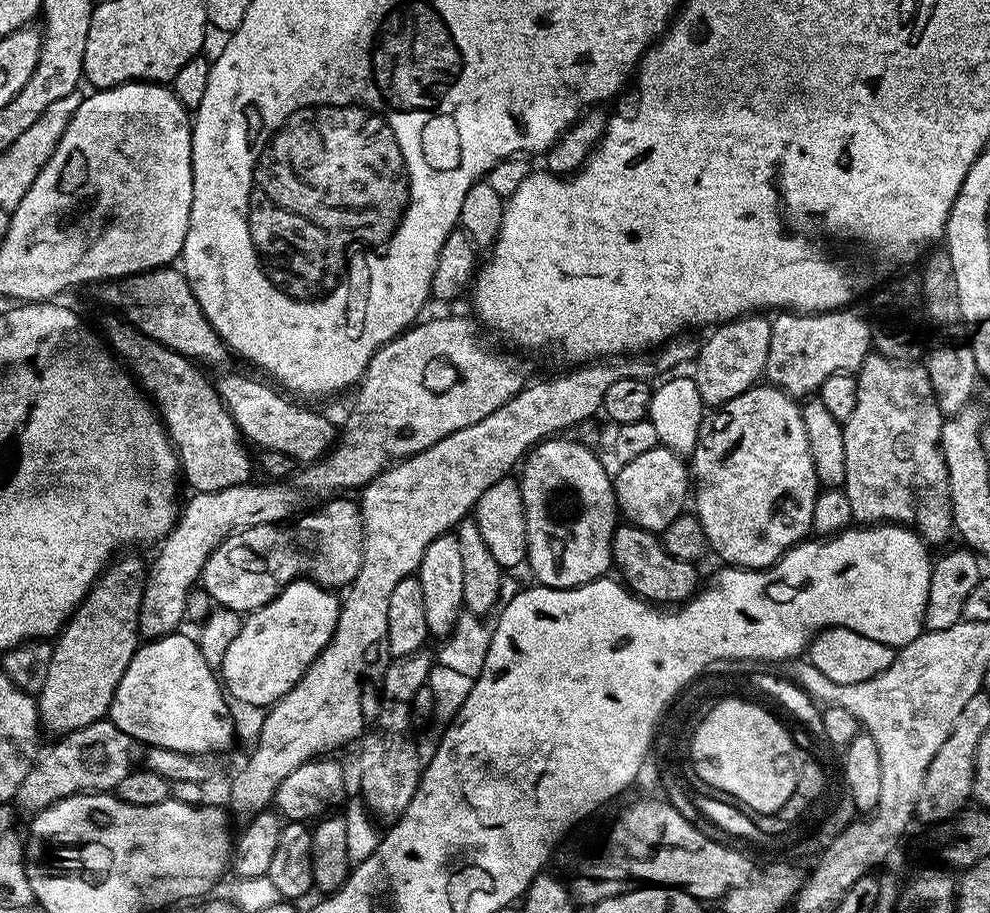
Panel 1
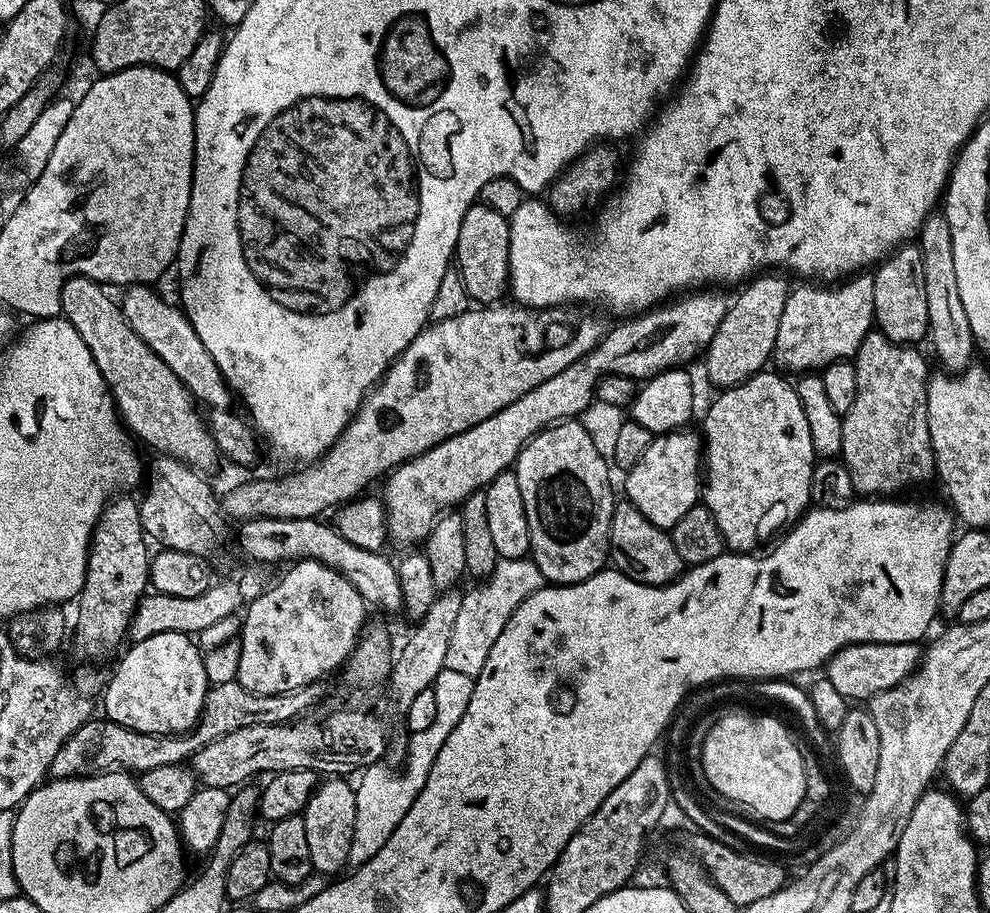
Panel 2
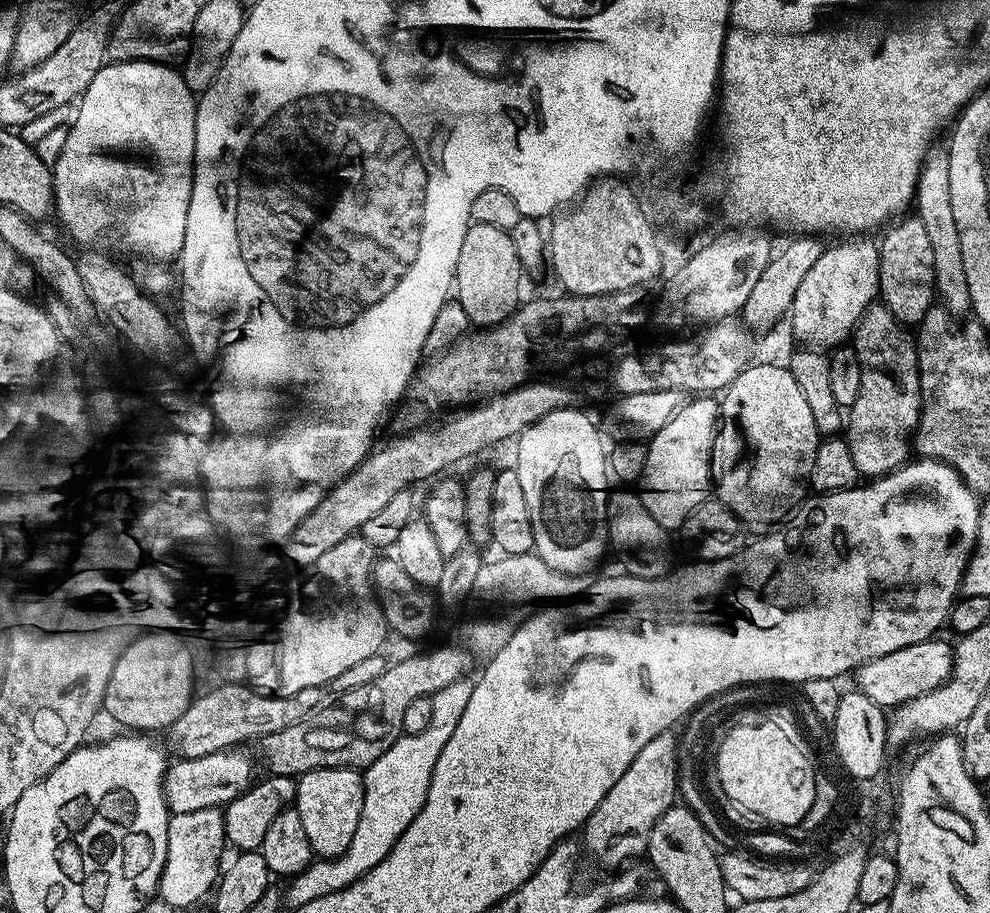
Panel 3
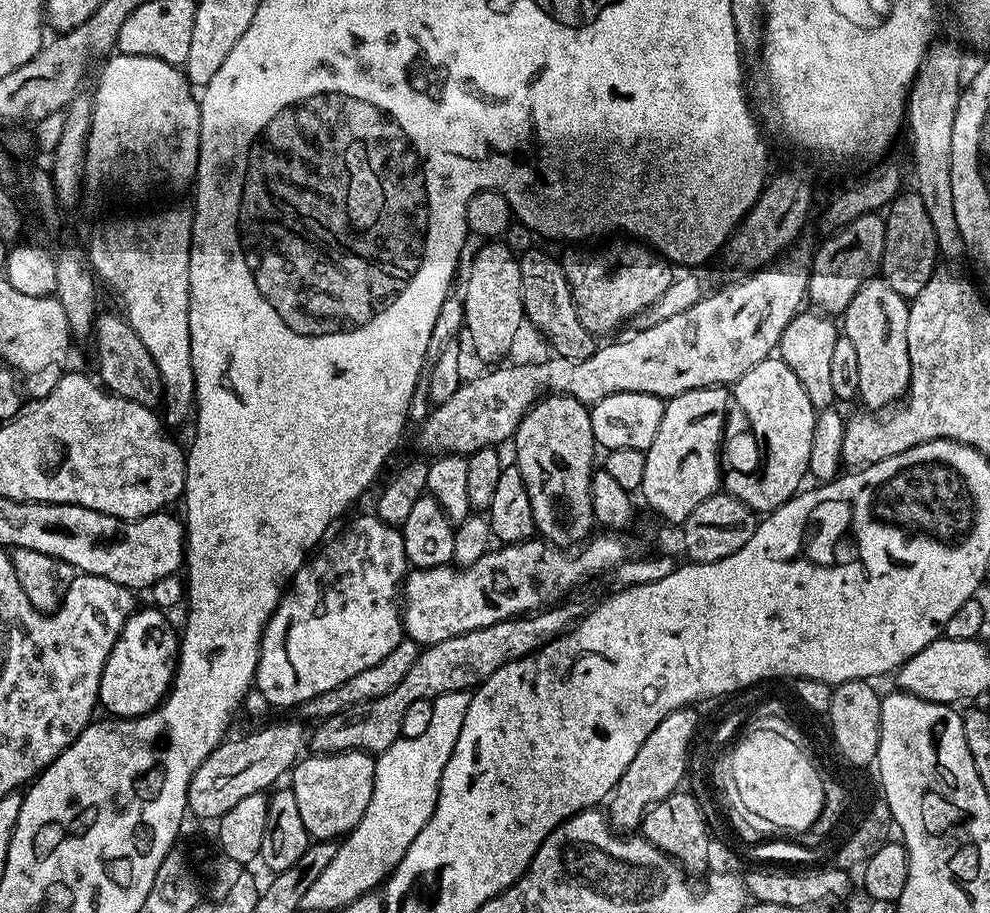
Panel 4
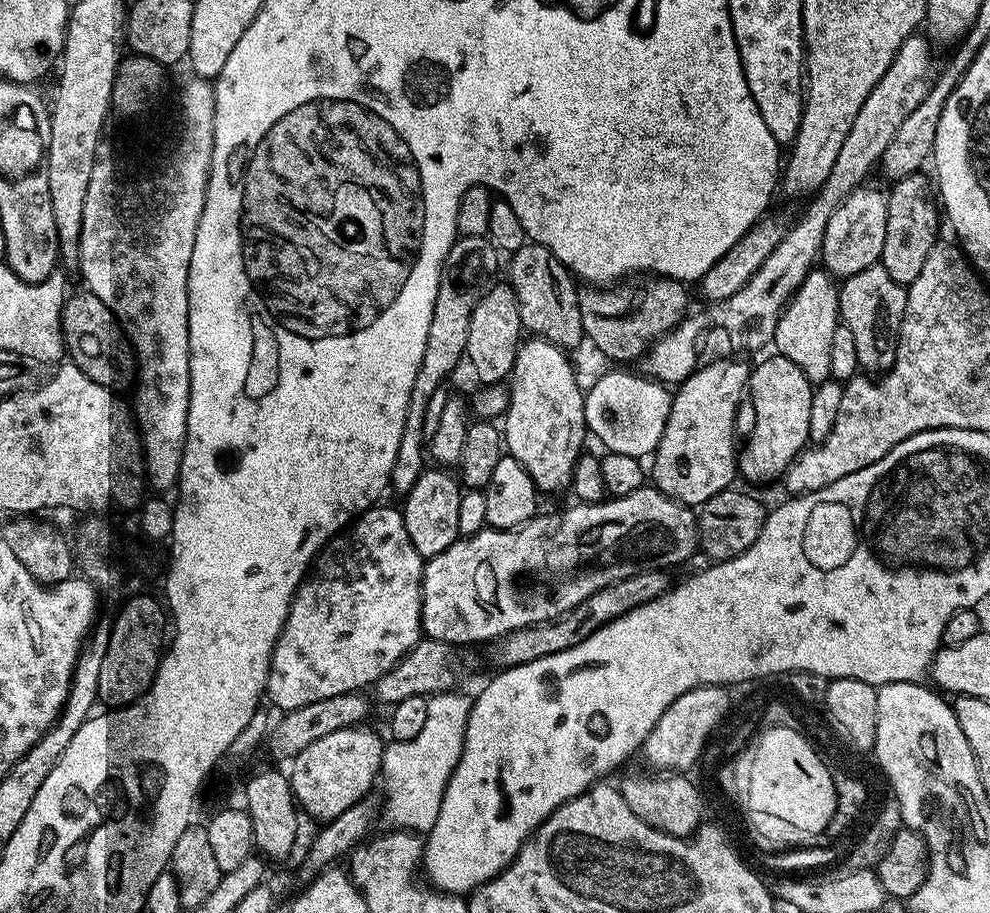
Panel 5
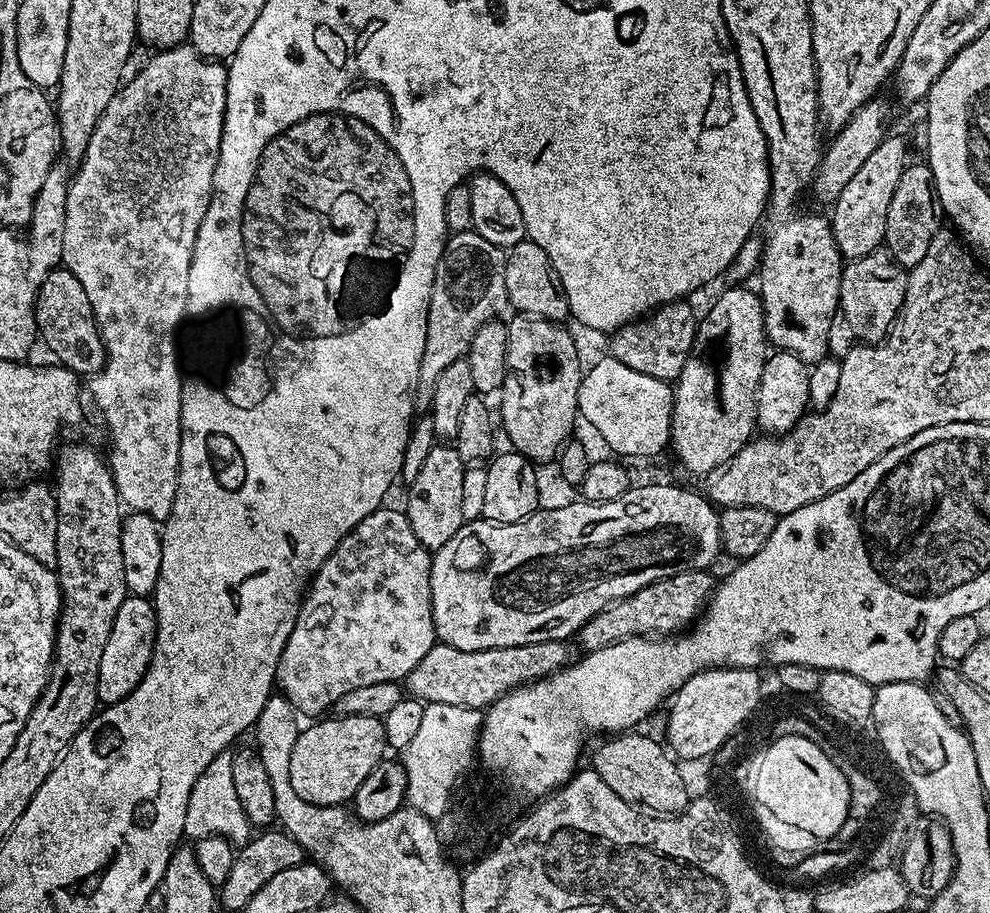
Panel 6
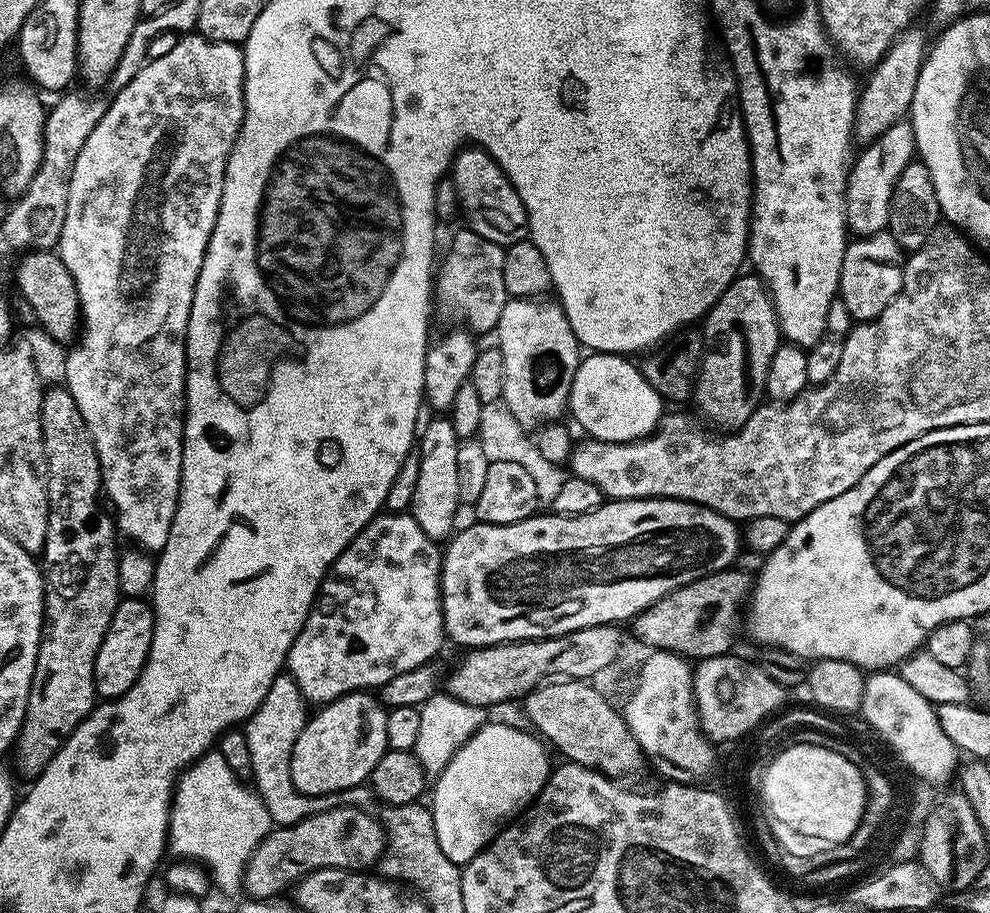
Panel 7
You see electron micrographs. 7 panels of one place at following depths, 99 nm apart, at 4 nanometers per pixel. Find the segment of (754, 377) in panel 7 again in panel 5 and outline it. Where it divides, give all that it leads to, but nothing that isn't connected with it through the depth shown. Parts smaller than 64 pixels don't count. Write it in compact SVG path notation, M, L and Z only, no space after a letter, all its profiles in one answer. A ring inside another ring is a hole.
M716 360L713 364L704 362L675 389L666 430L650 460L650 480L659 492L665 492L671 500L680 504L699 506L714 494L733 487L732 479L738 476L736 411L740 408L740 399L743 396L745 399L749 375L749 365L744 365L740 360Z

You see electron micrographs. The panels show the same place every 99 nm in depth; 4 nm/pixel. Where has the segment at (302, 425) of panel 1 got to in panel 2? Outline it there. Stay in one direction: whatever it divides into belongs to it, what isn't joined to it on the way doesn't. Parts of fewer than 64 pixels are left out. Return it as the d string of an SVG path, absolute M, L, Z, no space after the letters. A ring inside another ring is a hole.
M133 284L123 289L124 300L121 299L119 305L130 330L134 330L134 334L138 334L138 338L142 338L142 342L146 342L146 346L154 350L154 354L158 354L166 366L170 366L193 400L201 405L208 404L209 409L231 409L234 393L224 381L224 375L218 370L214 358L210 358L206 346L202 346L198 334L194 334L194 326L175 303L172 305L170 301L163 300L156 290L146 284Z

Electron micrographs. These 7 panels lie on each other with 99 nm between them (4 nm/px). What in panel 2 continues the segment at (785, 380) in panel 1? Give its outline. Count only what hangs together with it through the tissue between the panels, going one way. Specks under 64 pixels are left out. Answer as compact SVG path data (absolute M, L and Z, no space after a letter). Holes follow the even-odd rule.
M853 274L847 278L841 279L839 282L804 282L801 284L804 284L801 288L793 287L786 298L785 310L782 312L782 320L778 327L778 336L774 353L775 362L777 361L781 364L779 367L783 369L785 373L796 372L795 374L812 374L817 370L822 370L826 365L834 363L835 360L852 360L856 355L858 346L862 346L866 334L873 331L874 328L874 275Z

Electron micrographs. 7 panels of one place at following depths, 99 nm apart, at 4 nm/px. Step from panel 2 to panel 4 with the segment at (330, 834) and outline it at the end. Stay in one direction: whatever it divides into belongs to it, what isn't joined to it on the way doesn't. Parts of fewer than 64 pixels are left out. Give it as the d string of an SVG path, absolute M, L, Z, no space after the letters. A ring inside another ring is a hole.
M370 752L308 754L296 761L290 772L290 787L294 798L298 798L302 826L306 826L313 841L336 842L358 826L362 814L366 814L366 806L370 806L375 769L376 756Z

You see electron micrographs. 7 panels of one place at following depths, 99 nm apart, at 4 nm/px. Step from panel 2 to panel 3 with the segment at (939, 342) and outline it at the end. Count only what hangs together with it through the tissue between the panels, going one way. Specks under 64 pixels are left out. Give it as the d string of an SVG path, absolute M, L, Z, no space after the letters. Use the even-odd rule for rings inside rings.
M933 146L928 157L920 166L920 177L916 180L914 212L920 217L923 228L934 253L934 282L939 303L952 313L953 317L969 315L970 286L966 283L966 265L962 263L962 242L958 238L958 222L954 222L954 206L950 203L950 158L947 147Z

